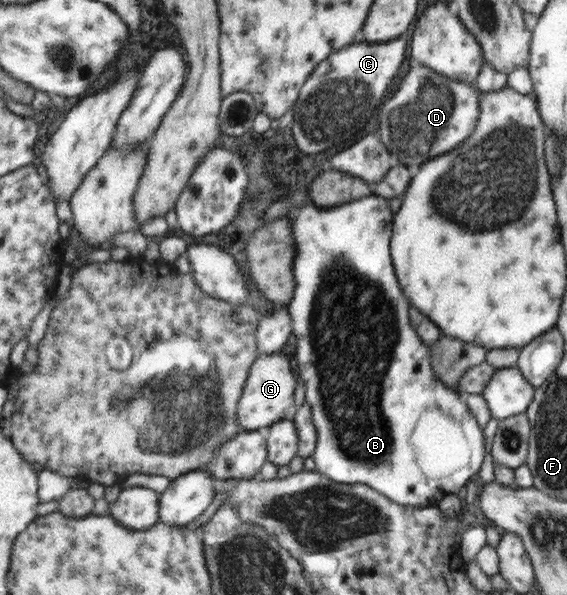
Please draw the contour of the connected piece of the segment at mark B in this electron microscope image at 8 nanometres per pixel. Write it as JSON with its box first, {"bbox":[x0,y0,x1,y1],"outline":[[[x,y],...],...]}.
{"bbox":[281,194,485,508],"outline":[[[370,194],[336,207],[319,208],[311,202],[291,203],[287,207],[287,212],[281,211],[291,222],[293,242],[296,243],[296,256],[293,257],[292,264],[295,288],[286,310],[291,316],[292,334],[297,339],[295,366],[297,366],[297,376],[301,378],[305,386],[304,404],[311,411],[312,420],[316,426],[316,448],[312,454],[314,470],[319,474],[324,474],[335,483],[372,487],[377,493],[385,495],[385,498],[401,506],[413,506],[413,508],[436,506],[445,494],[455,494],[461,486],[469,482],[473,474],[479,472],[483,456],[485,456],[485,442],[483,442],[481,426],[475,424],[476,418],[468,411],[467,404],[462,401],[462,395],[445,385],[445,382],[433,373],[429,346],[423,344],[411,325],[411,318],[407,312],[407,300],[399,290],[399,284],[393,274],[394,267],[391,266],[391,210],[387,208],[387,200]]]}

